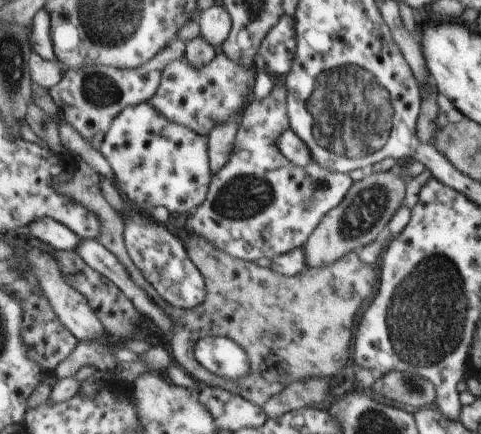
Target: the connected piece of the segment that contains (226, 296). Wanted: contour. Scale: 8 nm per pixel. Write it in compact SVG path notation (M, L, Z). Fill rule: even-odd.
M81 160L74 177L66 183L52 183L62 195L70 196L80 205L88 208L100 218L100 235L95 239L99 241L108 251L118 256L120 263L125 266L138 286L172 318L174 332L172 336L172 359L180 365L200 386L223 388L231 394L245 398L247 402L253 402L257 406L264 404L279 392L285 390L289 384L307 380L307 378L331 378L345 366L349 360L351 339L353 339L353 324L355 314L363 306L365 300L369 300L375 292L377 276L373 266L364 263L357 252L343 255L336 263L325 268L313 268L307 266L295 276L277 274L269 267L260 267L252 261L244 261L237 257L229 256L215 248L208 240L199 237L191 232L186 243L188 244L189 256L197 264L197 268L204 275L207 281L207 298L200 307L189 309L176 309L166 303L159 293L145 280L140 270L132 263L124 243L124 220L122 216L109 205L109 202L101 194L99 188L99 174L91 165ZM217 335L218 337L229 337L233 339L249 356L249 361L254 363L254 369L243 378L243 380L225 380L211 372L207 372L199 362L195 360L193 349L195 343L204 336Z

